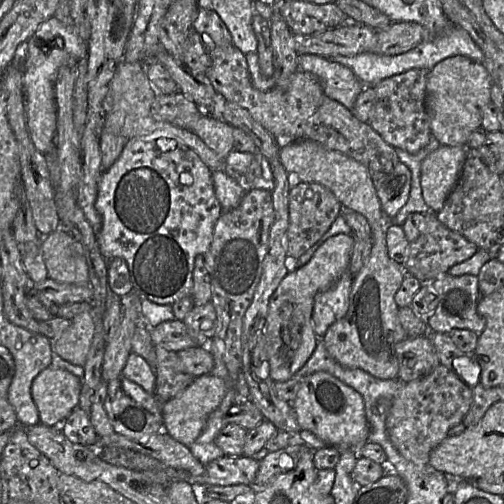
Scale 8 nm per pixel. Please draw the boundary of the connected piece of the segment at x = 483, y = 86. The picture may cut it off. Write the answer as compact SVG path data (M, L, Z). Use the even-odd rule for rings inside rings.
M456 55L437 63L430 71L426 83L432 136L441 145L465 146L470 135L481 128L483 109L491 103L490 92L490 75L481 62Z

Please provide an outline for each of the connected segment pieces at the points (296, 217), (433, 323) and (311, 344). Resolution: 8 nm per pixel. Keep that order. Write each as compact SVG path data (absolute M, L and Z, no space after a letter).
M292 180L288 202L286 255L291 258L299 258L317 243L341 214L341 206L336 196L325 186L315 182Z
M446 274L429 284L437 297L437 306L426 319L429 331L449 334L454 329L467 329L480 336L484 330L485 321L477 312L480 300L477 277L469 274L461 276Z
M351 234L328 238L307 264L287 273L271 296L264 338L270 377L275 383L291 379L314 353L319 340L311 321L315 295L332 286L348 271L353 244L354 235Z

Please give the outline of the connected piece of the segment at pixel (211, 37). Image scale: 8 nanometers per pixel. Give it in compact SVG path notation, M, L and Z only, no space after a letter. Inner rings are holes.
M198 7L191 29L199 34L199 38L207 49L233 45L225 24L218 14L210 8Z

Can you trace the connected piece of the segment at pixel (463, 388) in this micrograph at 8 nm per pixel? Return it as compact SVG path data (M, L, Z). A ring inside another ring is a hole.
M440 364L429 374L405 384L386 417L388 437L405 459L416 465L427 465L432 450L448 437L453 426L463 421L472 401L471 388Z

